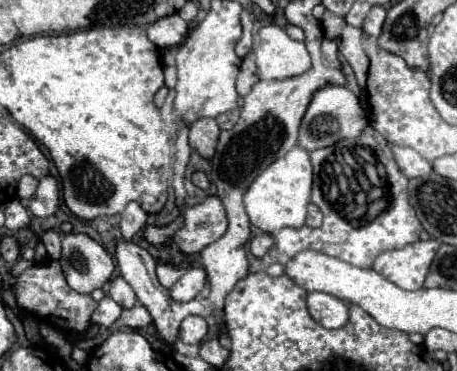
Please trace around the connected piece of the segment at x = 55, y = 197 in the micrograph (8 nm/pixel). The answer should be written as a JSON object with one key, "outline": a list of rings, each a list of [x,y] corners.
{"outline":[[[47,175],[39,181],[39,189],[31,199],[31,213],[35,217],[49,217],[59,208],[60,191],[57,179]]]}

